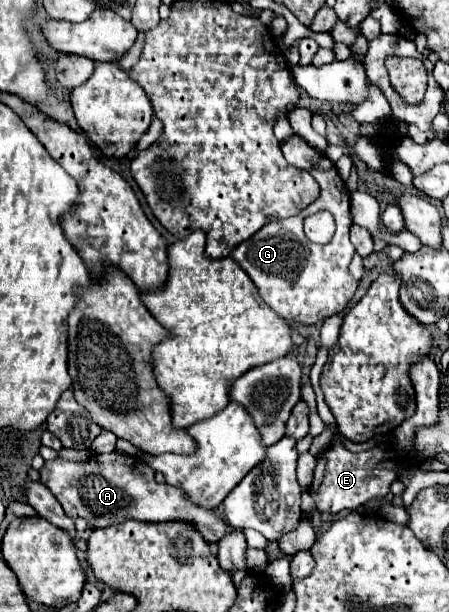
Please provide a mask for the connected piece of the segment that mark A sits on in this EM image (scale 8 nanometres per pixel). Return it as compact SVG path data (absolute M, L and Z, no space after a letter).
M119 452L97 454L85 462L71 462L63 458L55 458L43 464L39 470L41 482L53 492L53 496L63 506L65 514L71 520L85 518L89 526L101 528L119 524L127 518L135 518L141 522L167 522L167 520L185 520L195 524L195 528L203 534L207 542L217 542L231 526L217 518L213 510L205 510L189 500L181 488L169 484L157 484L155 472L141 464L135 456L125 456Z

